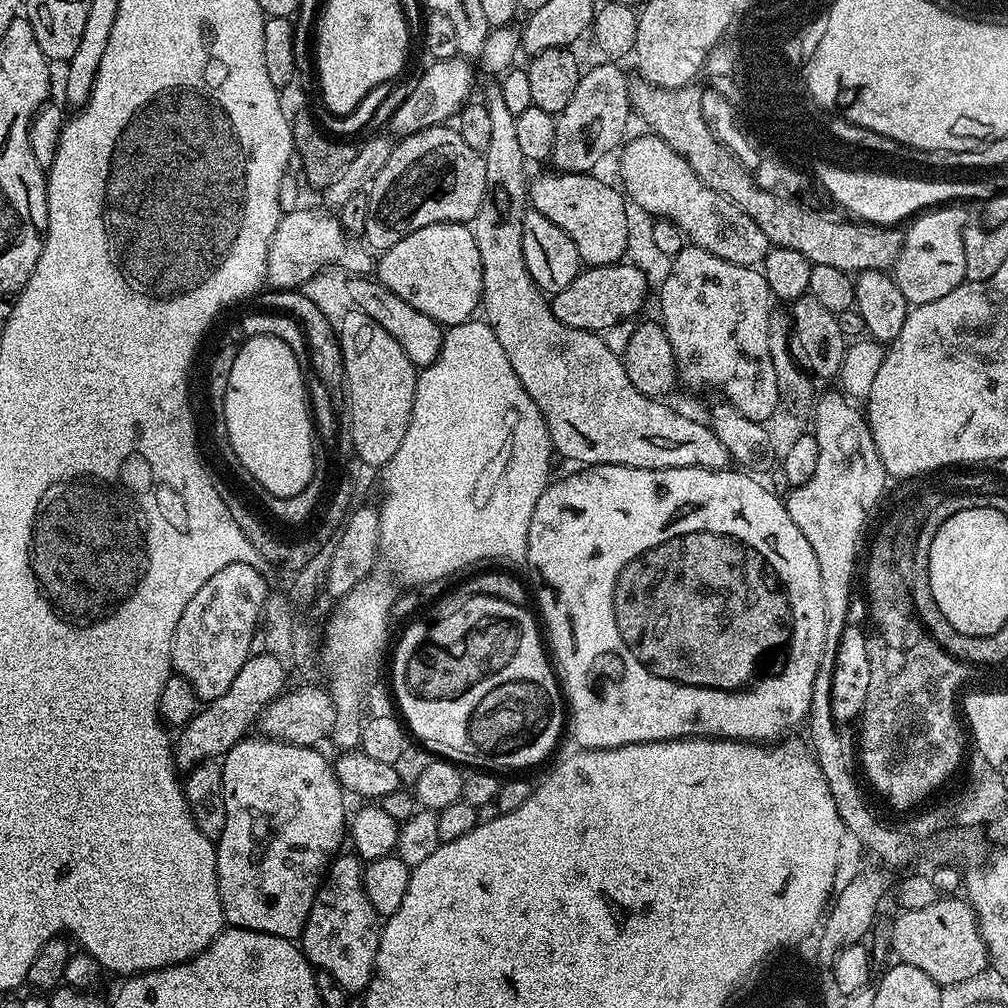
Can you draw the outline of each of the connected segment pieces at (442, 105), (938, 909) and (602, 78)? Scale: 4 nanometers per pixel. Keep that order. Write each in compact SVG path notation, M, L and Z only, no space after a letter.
M459 54L449 60L429 63L430 66L421 74L420 81L413 86L412 93L393 110L393 130L400 132L399 134L411 134L451 121L469 103L472 96L472 68L468 64L471 63Z
M939 898L930 906L899 914L892 924L892 948L899 963L918 966L922 974L930 974L941 986L974 978L989 967L988 947L984 945L976 912L967 899Z
M604 63L608 64L596 64L581 75L578 86L574 86L574 98L570 98L566 110L555 117L556 133L550 157L550 164L556 167L553 169L591 173L595 169L592 167L603 156L610 155L612 151L615 153L625 139L624 131L630 117L630 79L616 65L619 63Z

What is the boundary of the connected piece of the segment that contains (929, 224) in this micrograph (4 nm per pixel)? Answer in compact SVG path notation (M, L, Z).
M937 206L931 210L919 213L907 225L904 232L904 248L894 265L894 279L896 286L908 300L909 305L925 304L934 302L934 298L942 298L950 294L957 286L966 280L966 246L964 245L964 230L969 227L970 220L960 206Z

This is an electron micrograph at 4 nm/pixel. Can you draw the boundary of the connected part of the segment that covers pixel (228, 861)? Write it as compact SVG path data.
M249 735L238 741L232 749L224 753L220 765L219 787L225 802L225 828L215 841L216 859L214 861L214 876L218 882L218 894L222 916L233 928L245 928L262 934L274 934L278 938L296 942L306 926L306 918L310 914L310 906L316 897L316 890L320 887L326 869L334 857L341 851L340 843L346 840L346 812L344 816L344 799L346 793L341 788L336 770L331 759L327 760L319 751L319 747L303 748L297 744L290 744L275 738L265 738L263 735Z

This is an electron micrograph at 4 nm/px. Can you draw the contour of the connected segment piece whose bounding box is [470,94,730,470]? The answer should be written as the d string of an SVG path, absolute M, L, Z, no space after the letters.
M492 94L492 97L485 99L483 104L486 110L490 112L491 119L490 144L486 146L482 153L484 161L486 162L486 194L482 198L482 206L478 206L478 214L470 222L470 227L474 234L474 242L478 242L478 254L482 258L482 290L484 291L482 297L482 316L494 330L494 334L498 338L502 350L506 350L506 358L510 358L510 366L514 366L514 374L518 374L518 382L522 382L526 394L530 394L530 398L534 398L534 406L538 406L538 410L544 415L544 421L546 422L548 433L552 439L553 449L555 449L559 455L561 452L568 460L577 460L577 465L580 466L617 464L618 466L630 466L631 468L727 469L730 461L726 446L722 446L722 442L712 433L712 429L707 423L699 424L698 421L691 420L690 417L683 416L682 413L675 412L672 408L667 408L664 402L661 402L659 399L634 390L634 386L630 382L630 377L627 376L626 370L624 369L623 359L616 356L614 350L610 350L610 346L605 342L603 335L595 332L587 332L585 328L566 326L562 322L558 322L558 318L554 318L549 297L541 292L540 287L534 282L534 278L530 278L530 270L526 270L526 262L522 254L522 222L524 221L524 213L530 204L528 198L530 172L524 169L526 159L517 141L516 116L510 114L510 109L507 108L506 102L502 102L502 98L498 94Z

